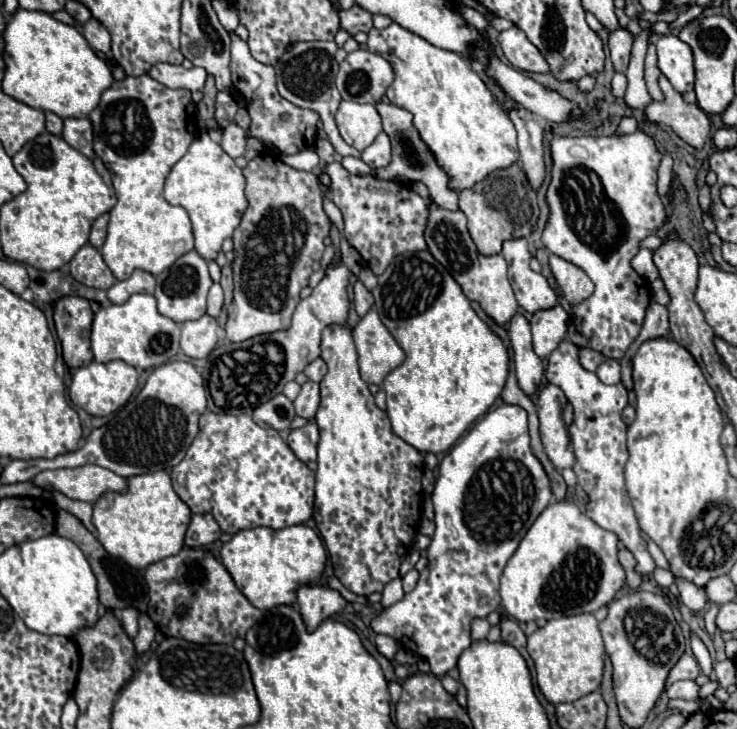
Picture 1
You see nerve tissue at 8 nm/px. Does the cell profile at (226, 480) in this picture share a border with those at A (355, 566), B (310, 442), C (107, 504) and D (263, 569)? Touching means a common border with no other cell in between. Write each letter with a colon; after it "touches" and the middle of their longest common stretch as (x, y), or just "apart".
A: touches (314, 494)
B: touches (293, 451)
C: touches (179, 496)
D: touches (269, 526)

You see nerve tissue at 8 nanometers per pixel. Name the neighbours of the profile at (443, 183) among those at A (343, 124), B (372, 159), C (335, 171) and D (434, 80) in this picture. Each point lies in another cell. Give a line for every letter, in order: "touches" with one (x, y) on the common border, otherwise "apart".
A: touches (379, 116)
B: touches (390, 150)
C: touches (388, 179)
D: touches (423, 141)

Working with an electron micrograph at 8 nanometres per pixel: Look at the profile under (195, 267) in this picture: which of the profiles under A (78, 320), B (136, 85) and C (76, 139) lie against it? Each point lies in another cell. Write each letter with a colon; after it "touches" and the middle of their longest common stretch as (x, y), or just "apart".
A: apart
B: touches (175, 261)
C: apart

